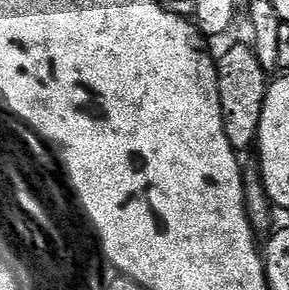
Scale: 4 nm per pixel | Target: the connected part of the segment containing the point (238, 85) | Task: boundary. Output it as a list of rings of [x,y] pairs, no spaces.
[[[251,45],[232,46],[224,55],[216,58],[218,88],[222,104],[222,120],[226,128],[226,140],[230,140],[237,152],[244,152],[257,145],[262,124],[264,97],[270,85],[270,74],[258,62]]]

